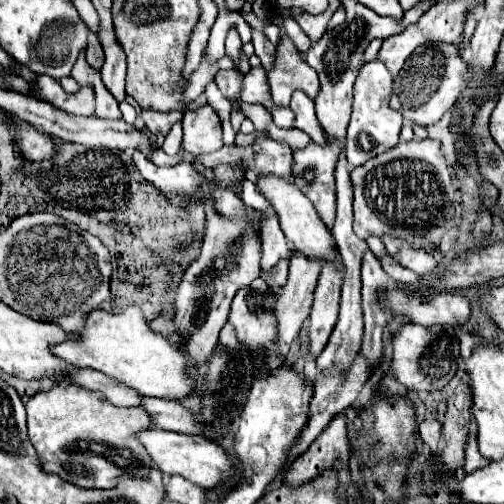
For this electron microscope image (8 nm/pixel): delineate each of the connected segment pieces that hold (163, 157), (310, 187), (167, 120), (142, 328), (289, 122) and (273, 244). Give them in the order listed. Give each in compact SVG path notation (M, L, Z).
M155 149L150 153L150 160L157 166L173 166L185 161L181 152L173 157L167 155L162 149Z
M315 143L307 145L303 151L295 151L295 185L305 193L321 219L331 227L335 219L335 179L333 169L337 163L337 145L319 147Z
M143 111L141 119L145 121L145 127L153 133L153 135L167 135L171 125L175 121L181 121L183 113L181 111L171 111L171 113L159 113L159 111Z
M131 305L121 313L107 313L103 309L91 311L83 329L75 331L67 341L51 345L55 357L73 367L91 367L119 383L139 391L145 397L181 399L193 391L193 379L187 373L189 357L179 345L169 343L167 337L153 333L139 307Z
M275 109L275 111L271 111L271 115L273 115L273 123L277 125L277 127L283 127L283 129L291 129L293 127L293 113L289 111L289 109Z
M261 213L263 215L263 225L261 225L261 243L263 243L263 259L261 259L261 265L263 265L263 271L269 271L279 259L283 257L289 257L291 255L291 249L287 245L287 239L283 237L283 231L279 229L279 223L277 223L277 217L275 215L267 215L267 213Z

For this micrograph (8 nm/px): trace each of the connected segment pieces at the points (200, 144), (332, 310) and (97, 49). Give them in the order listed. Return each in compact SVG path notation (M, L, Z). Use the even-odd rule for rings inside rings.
M211 105L187 111L183 117L181 148L194 156L213 153L223 147L221 119Z
M325 263L313 293L313 305L309 313L309 353L317 357L337 323L339 313L339 299L341 299L341 273L335 271L331 263Z
M89 33L89 41L87 43L89 43L87 45L87 63L91 67L95 67L95 69L101 69L105 55L103 55L103 49L101 49L97 33Z

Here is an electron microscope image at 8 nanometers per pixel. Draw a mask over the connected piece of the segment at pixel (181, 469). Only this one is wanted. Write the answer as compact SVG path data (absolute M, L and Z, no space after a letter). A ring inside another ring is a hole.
M143 429L139 431L139 443L147 449L151 461L165 473L165 475L181 475L187 481L211 489L221 481L229 479L233 461L225 453L223 447L207 441L201 435L185 435L175 431L159 431L159 429Z

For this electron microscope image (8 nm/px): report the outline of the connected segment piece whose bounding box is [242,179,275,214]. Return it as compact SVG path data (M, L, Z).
M247 179L242 183L242 200L245 205L256 210L275 214L267 199L257 191L256 185Z

